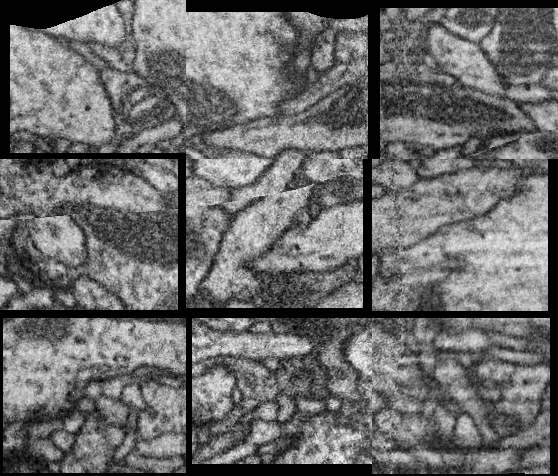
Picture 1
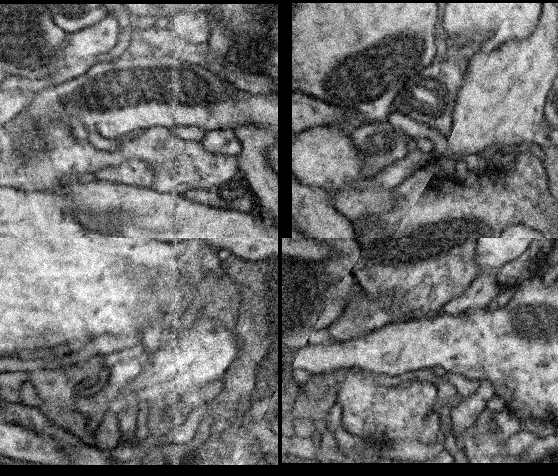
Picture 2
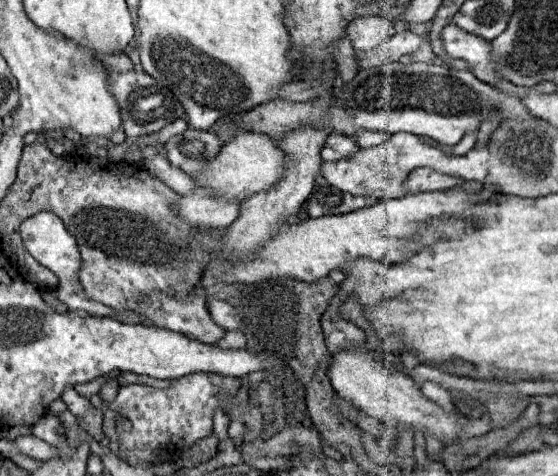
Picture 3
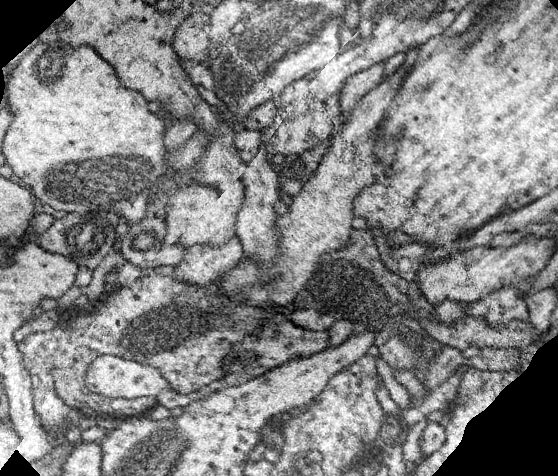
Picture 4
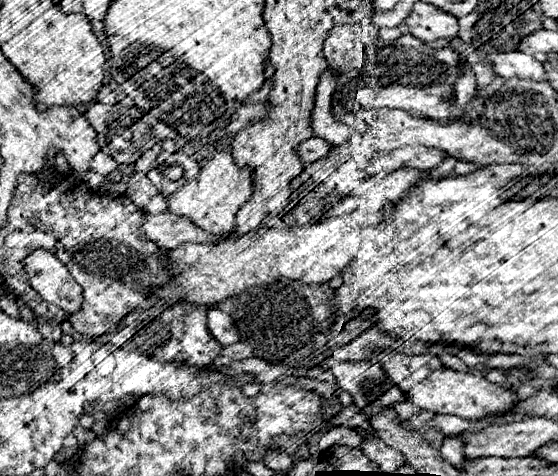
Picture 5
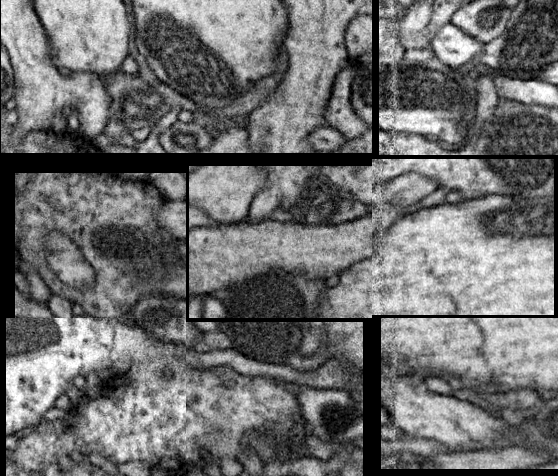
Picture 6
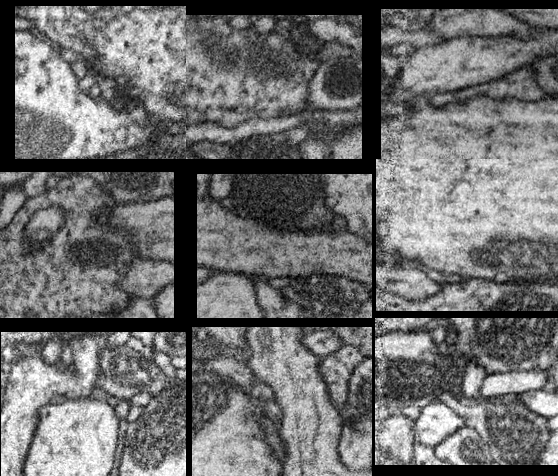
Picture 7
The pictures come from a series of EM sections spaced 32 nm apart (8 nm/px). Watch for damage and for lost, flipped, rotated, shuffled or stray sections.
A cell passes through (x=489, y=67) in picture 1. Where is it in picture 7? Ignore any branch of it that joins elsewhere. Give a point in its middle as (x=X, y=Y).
(x=437, y=421)

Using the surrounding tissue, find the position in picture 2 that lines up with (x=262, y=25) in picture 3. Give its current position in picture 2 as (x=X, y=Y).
(x=314, y=18)

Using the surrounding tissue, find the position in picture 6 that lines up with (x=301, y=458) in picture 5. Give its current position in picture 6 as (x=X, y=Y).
(x=268, y=457)

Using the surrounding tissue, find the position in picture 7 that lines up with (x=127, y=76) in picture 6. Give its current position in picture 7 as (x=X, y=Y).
(x=119, y=400)

